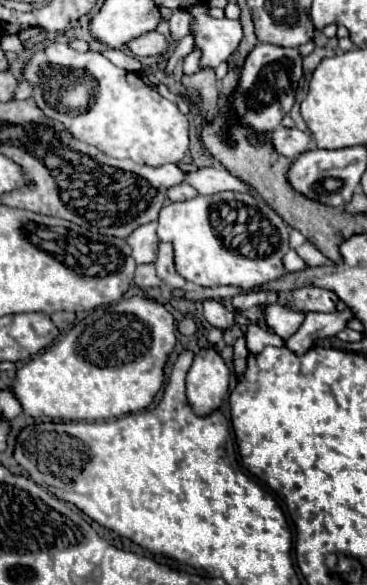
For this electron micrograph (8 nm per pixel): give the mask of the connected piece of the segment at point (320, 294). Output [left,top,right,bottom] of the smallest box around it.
[280,284,338,312]

